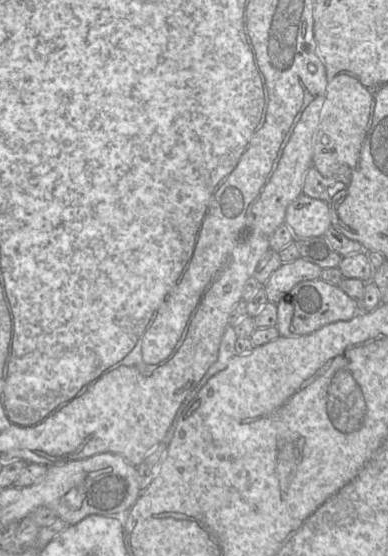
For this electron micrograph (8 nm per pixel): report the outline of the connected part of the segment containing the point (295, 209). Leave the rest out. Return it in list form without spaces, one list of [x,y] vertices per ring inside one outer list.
[[[302,194],[288,205],[285,224],[296,239],[324,236],[331,228],[329,205]]]

